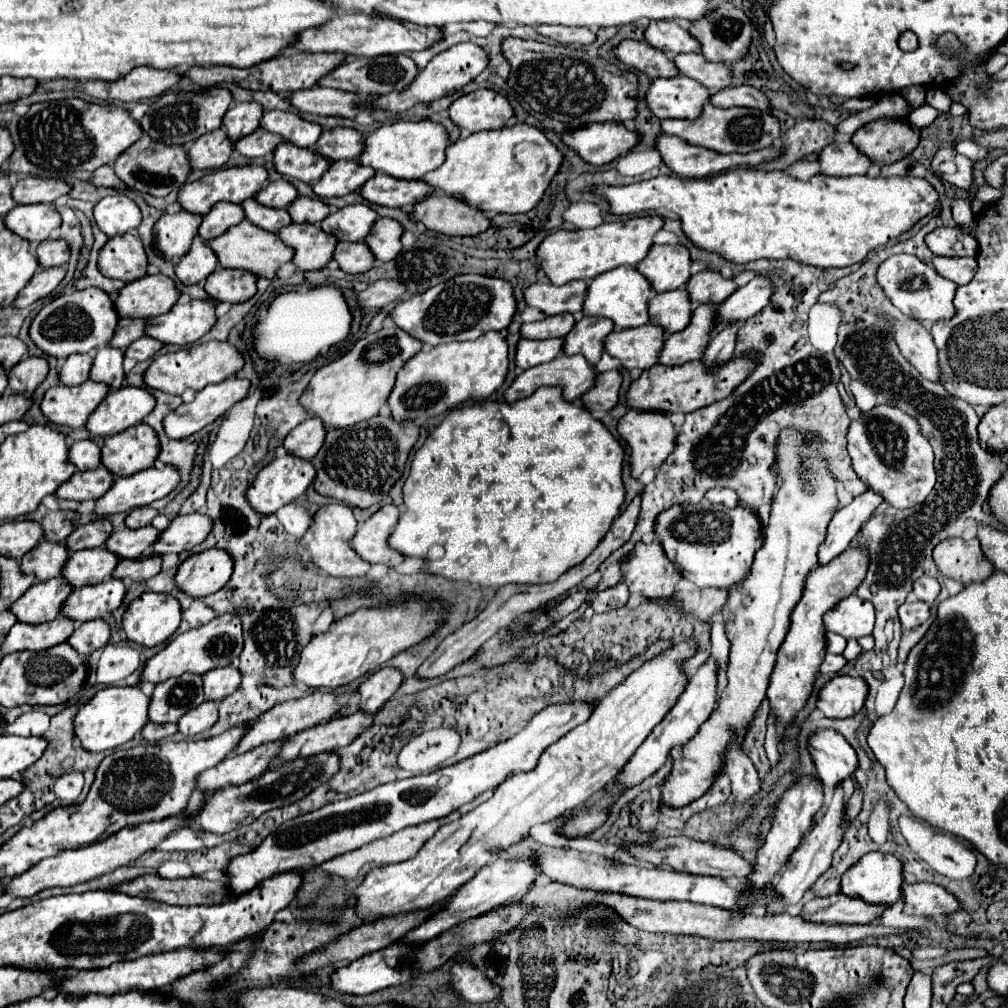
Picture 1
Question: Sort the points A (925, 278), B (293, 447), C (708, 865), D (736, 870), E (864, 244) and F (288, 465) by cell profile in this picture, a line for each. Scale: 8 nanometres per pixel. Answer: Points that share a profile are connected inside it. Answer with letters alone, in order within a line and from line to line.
A
B
C D
E
F

